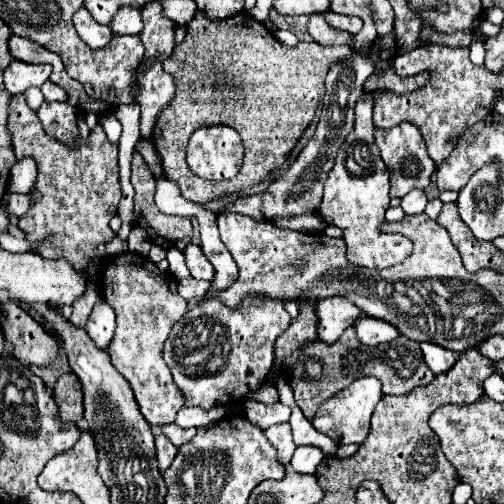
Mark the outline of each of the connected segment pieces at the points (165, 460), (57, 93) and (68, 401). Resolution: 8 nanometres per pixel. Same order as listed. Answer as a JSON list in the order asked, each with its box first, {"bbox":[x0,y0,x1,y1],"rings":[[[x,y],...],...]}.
[{"bbox":[156,433,178,473],"rings":[[[162,433],[156,435],[156,457],[158,457],[158,467],[160,471],[164,473],[164,469],[168,469],[168,465],[174,461],[176,453],[178,453],[178,447],[174,447],[168,437],[164,437]]]},{"bbox":[40,81,66,101],"rings":[[[46,81],[40,89],[42,89],[46,101],[66,101],[66,93],[58,85],[54,85],[52,81]]]},{"bbox":[54,373,84,423],"rings":[[[66,373],[58,379],[58,389],[54,385],[54,399],[58,403],[62,421],[72,421],[78,423],[84,415],[84,393],[82,393],[82,383],[76,377],[76,373]]]}]

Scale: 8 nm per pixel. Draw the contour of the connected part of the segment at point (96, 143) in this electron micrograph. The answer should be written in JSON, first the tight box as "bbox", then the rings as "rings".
{"bbox":[8,95,122,275],"rings":[[[24,95],[10,101],[8,129],[12,133],[12,143],[16,157],[34,157],[38,161],[38,179],[32,189],[36,195],[30,211],[20,217],[18,227],[28,233],[28,241],[42,241],[52,237],[52,241],[42,243],[38,253],[44,259],[64,257],[80,273],[88,275],[88,257],[106,257],[104,243],[114,235],[108,221],[118,213],[118,203],[122,199],[120,173],[118,173],[118,145],[110,143],[102,125],[90,131],[90,141],[80,141],[78,149],[48,137],[42,129],[38,115],[26,105]]]}

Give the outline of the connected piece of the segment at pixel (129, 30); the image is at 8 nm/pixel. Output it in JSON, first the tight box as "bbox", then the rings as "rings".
{"bbox":[112,7,142,35],"rings":[[[124,7],[116,13],[116,21],[112,21],[112,31],[118,35],[138,35],[142,31],[142,13],[140,9]]]}

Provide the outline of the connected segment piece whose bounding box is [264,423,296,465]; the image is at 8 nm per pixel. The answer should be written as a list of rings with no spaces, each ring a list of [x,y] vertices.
[[[280,423],[280,425],[272,425],[268,429],[264,429],[266,439],[276,447],[278,451],[278,459],[282,465],[288,465],[292,455],[294,455],[294,441],[292,441],[292,431],[290,431],[290,423]]]

